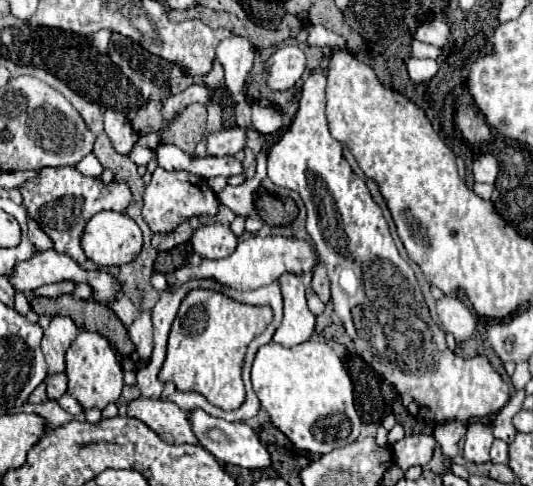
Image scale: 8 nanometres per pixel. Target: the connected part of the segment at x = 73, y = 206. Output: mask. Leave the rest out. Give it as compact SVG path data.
M75 166L65 168L39 168L37 176L29 178L19 186L23 194L23 204L31 220L35 220L41 230L53 240L57 252L67 252L75 262L85 264L85 252L81 248L81 234L87 220L101 210L125 212L125 208L133 202L133 194L125 180L113 180L111 184L103 184L101 178L83 176Z

